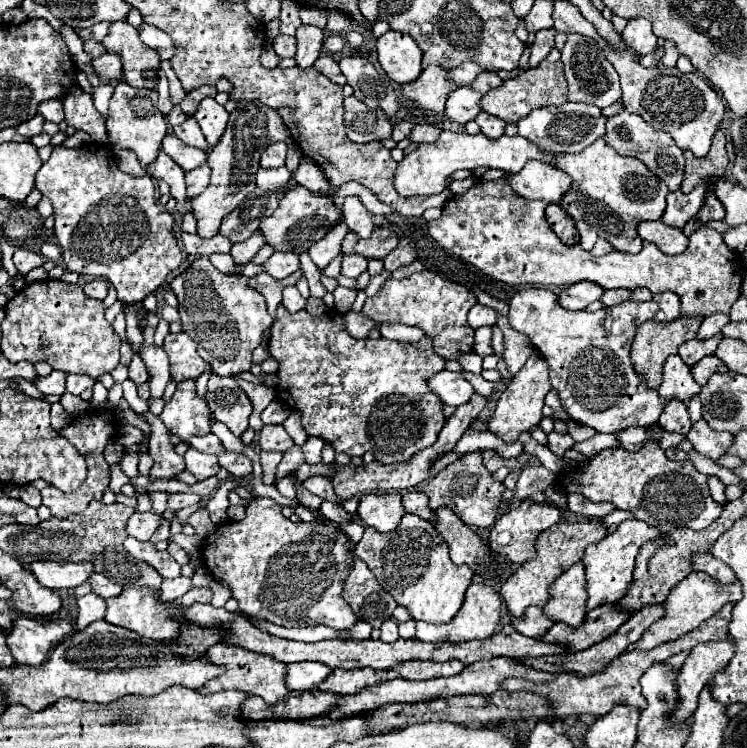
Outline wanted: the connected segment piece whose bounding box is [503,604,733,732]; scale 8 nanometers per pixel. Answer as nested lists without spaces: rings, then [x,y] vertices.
[[[725,604],[715,616],[711,616],[709,620],[705,620],[705,624],[701,624],[701,628],[673,640],[673,642],[665,642],[653,650],[631,650],[631,652],[625,652],[621,656],[617,656],[617,660],[613,660],[605,672],[601,674],[589,674],[585,678],[577,678],[573,674],[559,674],[557,680],[553,682],[529,682],[525,678],[509,678],[503,682],[503,688],[505,690],[529,690],[533,694],[541,694],[541,696],[547,696],[551,700],[551,708],[557,716],[559,722],[555,722],[555,730],[559,732],[561,730],[561,720],[573,720],[581,714],[593,714],[593,716],[603,716],[607,712],[611,712],[613,706],[617,704],[625,704],[625,706],[633,706],[637,710],[643,710],[645,708],[645,696],[641,694],[641,684],[639,684],[639,678],[641,674],[657,664],[657,662],[665,662],[669,656],[673,654],[679,654],[679,652],[689,652],[693,650],[693,646],[697,646],[699,642],[721,642],[727,638],[727,624],[731,620],[731,604]]]

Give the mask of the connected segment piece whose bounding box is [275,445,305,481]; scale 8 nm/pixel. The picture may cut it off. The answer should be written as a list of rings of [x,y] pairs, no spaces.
[[[294,445],[284,453],[280,464],[277,467],[275,481],[284,478],[290,471],[298,468],[305,462],[301,446]]]

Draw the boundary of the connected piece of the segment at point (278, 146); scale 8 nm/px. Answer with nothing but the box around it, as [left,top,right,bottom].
[261,142,287,170]

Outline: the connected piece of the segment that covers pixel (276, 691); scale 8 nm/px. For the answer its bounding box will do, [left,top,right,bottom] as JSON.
[201,642,289,704]

